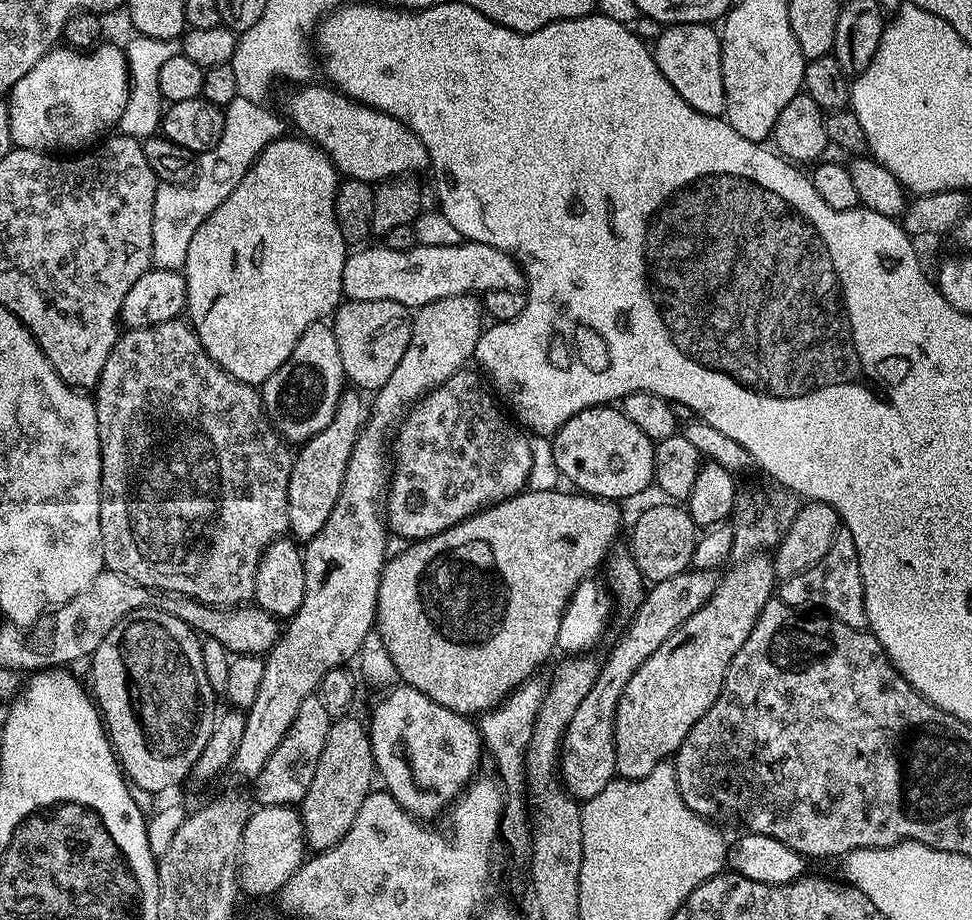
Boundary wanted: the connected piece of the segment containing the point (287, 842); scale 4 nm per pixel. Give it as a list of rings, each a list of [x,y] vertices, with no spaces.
[[[269,804],[260,806],[249,815],[246,830],[242,834],[240,847],[240,862],[238,865],[238,888],[248,896],[272,896],[279,893],[293,874],[300,869],[306,859],[306,845],[304,842],[304,827],[300,821],[300,813],[295,807],[286,804]]]

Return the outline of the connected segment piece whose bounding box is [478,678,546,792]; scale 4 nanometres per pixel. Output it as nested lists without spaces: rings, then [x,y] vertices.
[[[540,678],[526,680],[519,684],[501,704],[478,716],[480,742],[485,753],[492,755],[496,763],[496,772],[508,792],[521,791],[524,784],[524,751],[532,737],[534,718],[538,714],[538,706],[544,697],[545,681]]]

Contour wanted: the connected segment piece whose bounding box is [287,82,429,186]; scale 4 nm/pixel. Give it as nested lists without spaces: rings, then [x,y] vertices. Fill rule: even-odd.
[[[308,82],[303,86],[297,87],[300,88],[296,93],[293,94],[292,97],[288,100],[288,116],[287,119],[290,121],[292,119],[292,124],[297,128],[299,135],[303,137],[305,140],[312,141],[316,147],[321,148],[324,153],[330,157],[332,160],[332,164],[335,165],[336,171],[340,173],[341,177],[350,179],[350,180],[361,180],[362,182],[366,182],[367,184],[371,184],[373,186],[379,185],[381,182],[385,180],[395,180],[398,176],[406,176],[409,174],[417,174],[416,172],[420,172],[429,167],[428,162],[428,151],[426,150],[426,146],[422,146],[422,142],[418,138],[418,134],[414,134],[414,130],[410,130],[406,125],[402,122],[398,122],[398,118],[394,118],[390,114],[386,114],[385,112],[379,112],[377,108],[371,108],[370,106],[366,106],[365,104],[359,104],[357,100],[351,100],[349,96],[344,95],[343,92],[337,90],[335,87],[327,86],[328,88],[323,88],[322,85],[316,84],[317,82]]]

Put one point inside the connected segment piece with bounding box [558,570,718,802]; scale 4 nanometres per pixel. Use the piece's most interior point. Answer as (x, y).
(587, 763)

